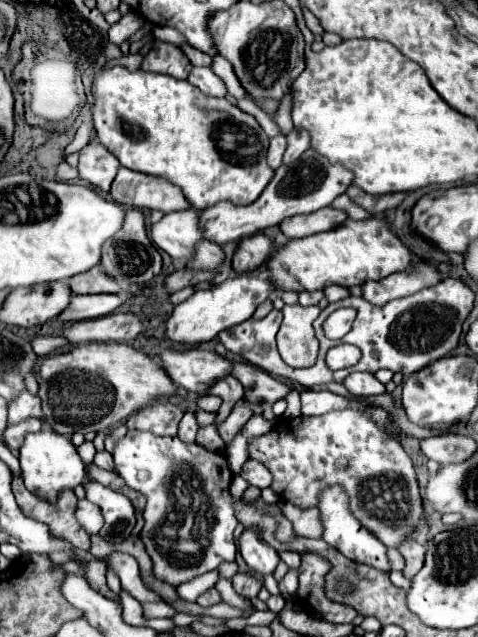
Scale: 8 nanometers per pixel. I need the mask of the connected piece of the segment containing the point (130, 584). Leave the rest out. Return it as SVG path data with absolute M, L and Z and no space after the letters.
M114 552L106 560L108 560L108 566L112 566L116 570L118 578L122 582L122 588L128 590L138 602L160 602L162 600L156 592L148 590L146 584L142 582L140 572L138 572L138 562L134 560L134 556Z

